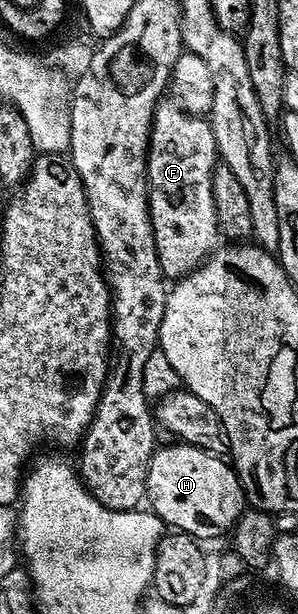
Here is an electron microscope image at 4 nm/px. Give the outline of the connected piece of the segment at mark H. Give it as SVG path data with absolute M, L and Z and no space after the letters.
M161 445L150 460L146 502L151 513L161 518L165 527L182 534L191 534L197 540L220 538L223 534L225 537L246 509L244 487L235 469L221 455L211 454L197 446L172 445L176 446Z

